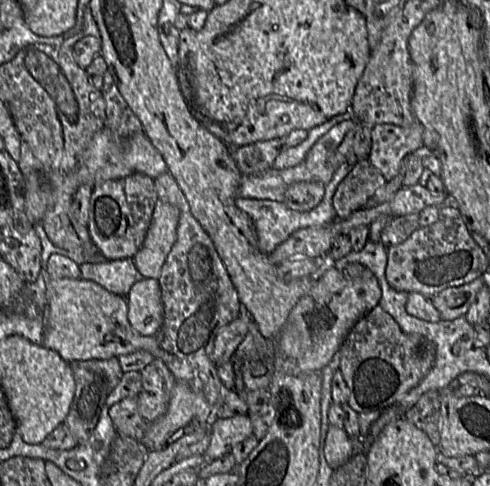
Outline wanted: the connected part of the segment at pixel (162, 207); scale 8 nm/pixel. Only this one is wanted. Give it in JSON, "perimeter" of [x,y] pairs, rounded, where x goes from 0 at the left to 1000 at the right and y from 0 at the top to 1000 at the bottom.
{"perimeter":[[[320,414],[292,504],[269,531],[280,556],[296,572],[324,572],[361,492],[365,442],[361,426]]]}

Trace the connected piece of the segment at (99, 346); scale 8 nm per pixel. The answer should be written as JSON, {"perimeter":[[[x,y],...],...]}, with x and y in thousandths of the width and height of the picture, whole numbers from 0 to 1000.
{"perimeter":[[[100,572],[94,580],[96,636],[88,712],[110,720],[137,745],[222,739],[294,720],[333,745],[343,728],[327,714],[320,691],[292,691],[261,660],[257,611],[235,605],[167,572]]]}

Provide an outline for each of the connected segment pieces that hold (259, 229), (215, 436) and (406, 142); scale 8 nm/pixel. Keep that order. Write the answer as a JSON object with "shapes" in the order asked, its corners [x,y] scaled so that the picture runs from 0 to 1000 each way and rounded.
{"shapes":[[[[702,333],[686,350],[676,372],[665,379],[663,399],[657,414],[631,434],[614,436],[598,432],[580,416],[567,416],[551,409],[510,409],[484,403],[480,409],[482,424],[504,438],[518,459],[529,514],[535,521],[549,525],[569,502],[580,498],[602,475],[624,467],[671,461],[688,451],[688,440],[678,420],[678,405],[694,374],[708,362],[720,342],[722,340]]],[[[506,854],[469,860],[441,860],[427,877],[429,916],[416,934],[422,949],[435,949],[467,934],[473,922],[516,889]]],[[[847,247],[833,261],[796,253],[767,255],[757,263],[757,309],[751,329],[794,372],[816,350],[827,321],[863,298],[863,257]]]]}

